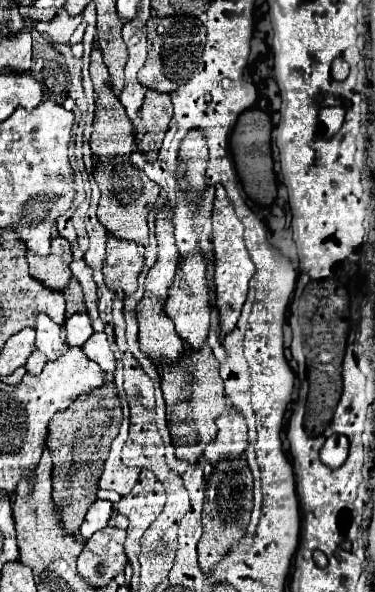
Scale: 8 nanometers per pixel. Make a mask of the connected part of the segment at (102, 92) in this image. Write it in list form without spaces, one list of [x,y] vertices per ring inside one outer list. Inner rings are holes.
[[[93,49],[91,51],[91,79],[95,81],[95,105],[99,107],[95,111],[95,121],[93,121],[93,135],[91,135],[91,151],[93,155],[97,155],[97,161],[111,161],[113,157],[129,157],[131,155],[131,147],[135,141],[135,129],[131,125],[131,121],[127,119],[125,107],[121,105],[121,101],[117,99],[117,95],[111,91],[111,87],[107,85],[109,81],[109,73],[107,67],[103,63],[101,51]]]

